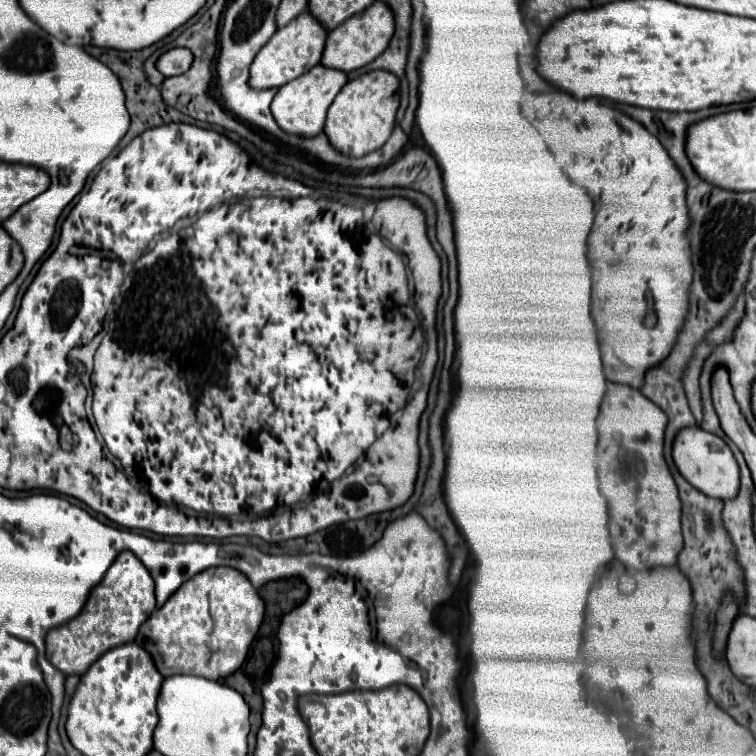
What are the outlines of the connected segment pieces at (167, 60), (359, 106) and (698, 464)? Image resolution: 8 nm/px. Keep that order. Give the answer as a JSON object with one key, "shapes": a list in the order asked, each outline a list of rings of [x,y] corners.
{"shapes":[[[[178,47],[176,49],[170,49],[168,53],[164,53],[158,59],[158,63],[156,63],[158,71],[164,73],[166,77],[182,75],[182,73],[186,73],[190,69],[190,65],[192,65],[192,51],[178,49]]],[[[380,69],[368,71],[362,77],[348,81],[336,95],[334,103],[328,109],[324,133],[340,153],[362,157],[366,153],[380,149],[388,141],[394,129],[398,107],[400,107],[400,79],[388,71]]],[[[700,427],[684,429],[678,433],[678,437],[674,441],[672,457],[674,457],[676,467],[684,475],[684,479],[692,487],[700,489],[704,495],[728,501],[728,499],[736,497],[736,493],[740,491],[740,467],[730,451],[730,447],[718,435],[712,435]]]]}

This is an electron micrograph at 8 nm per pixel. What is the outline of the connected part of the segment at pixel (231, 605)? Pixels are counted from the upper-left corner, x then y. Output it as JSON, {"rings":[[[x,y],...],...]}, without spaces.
{"rings":[[[210,567],[186,581],[164,607],[154,611],[134,641],[152,655],[164,677],[184,673],[218,681],[244,663],[262,619],[264,601],[246,575],[232,567]]]}

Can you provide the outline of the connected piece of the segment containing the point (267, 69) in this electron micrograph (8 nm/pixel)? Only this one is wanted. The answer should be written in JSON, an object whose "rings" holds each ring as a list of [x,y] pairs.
{"rings":[[[310,11],[300,13],[294,21],[280,27],[272,35],[272,39],[260,49],[250,67],[250,85],[254,89],[270,89],[270,87],[282,87],[284,83],[300,77],[302,73],[320,63],[326,37],[328,31],[324,29],[324,25],[320,25],[320,21],[314,21]]]}

